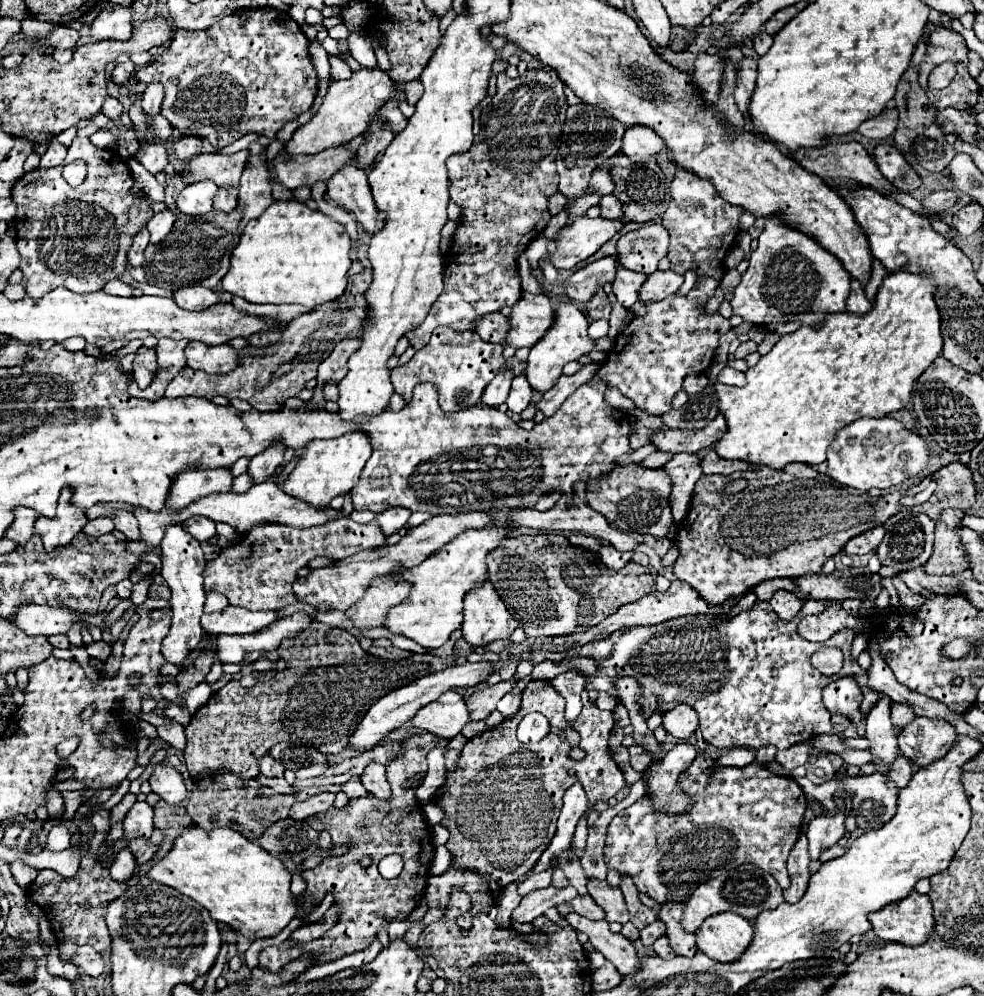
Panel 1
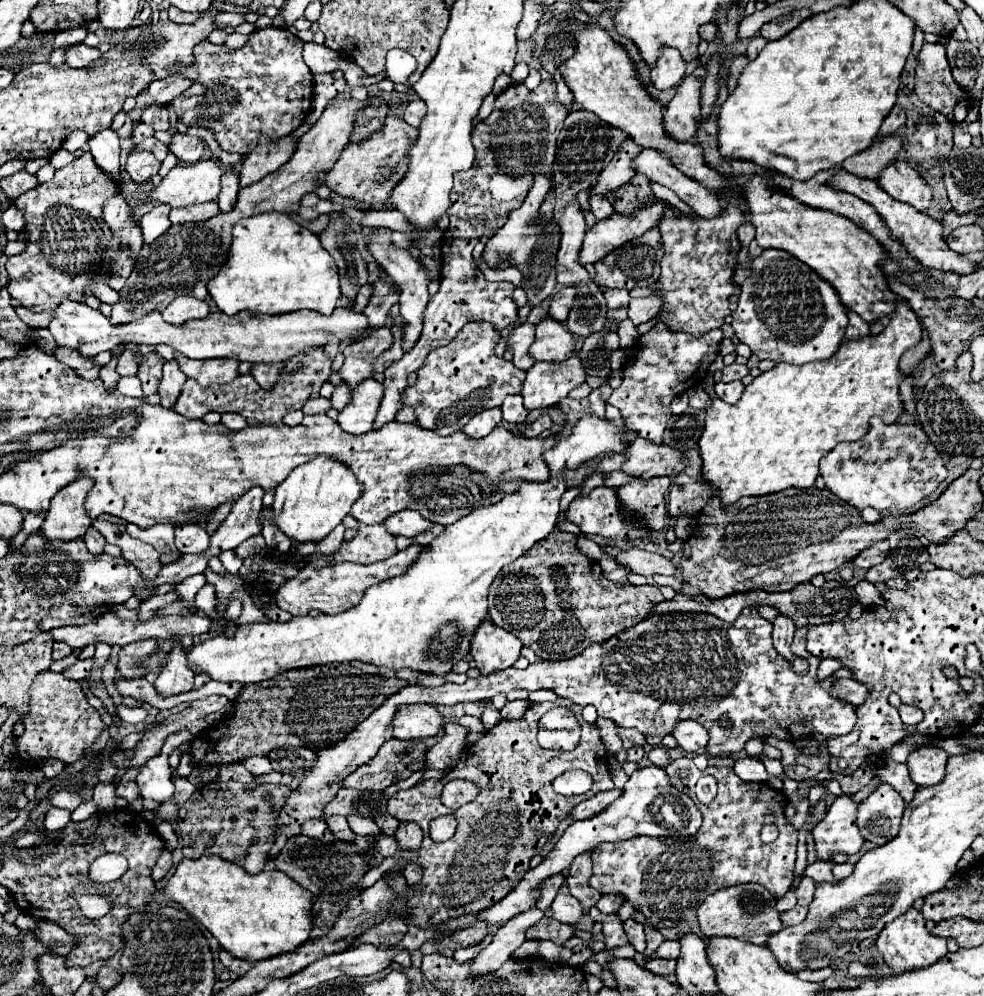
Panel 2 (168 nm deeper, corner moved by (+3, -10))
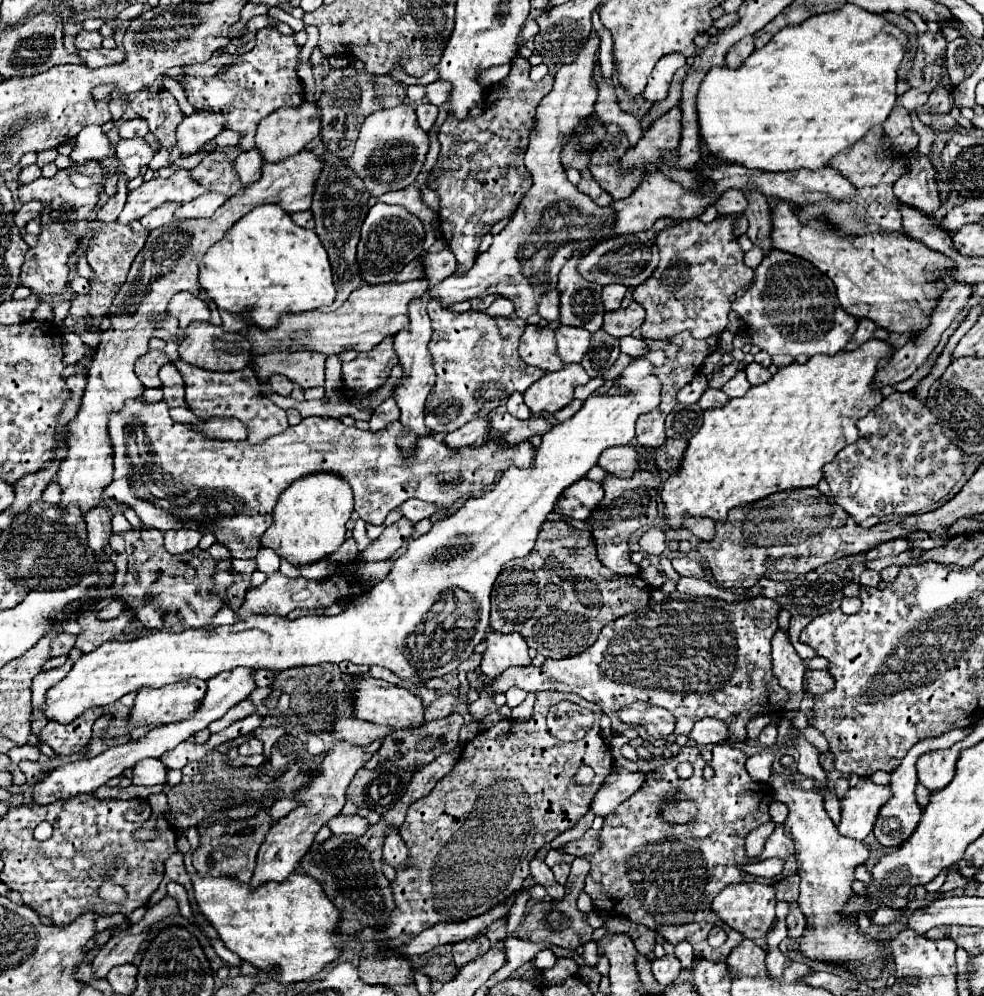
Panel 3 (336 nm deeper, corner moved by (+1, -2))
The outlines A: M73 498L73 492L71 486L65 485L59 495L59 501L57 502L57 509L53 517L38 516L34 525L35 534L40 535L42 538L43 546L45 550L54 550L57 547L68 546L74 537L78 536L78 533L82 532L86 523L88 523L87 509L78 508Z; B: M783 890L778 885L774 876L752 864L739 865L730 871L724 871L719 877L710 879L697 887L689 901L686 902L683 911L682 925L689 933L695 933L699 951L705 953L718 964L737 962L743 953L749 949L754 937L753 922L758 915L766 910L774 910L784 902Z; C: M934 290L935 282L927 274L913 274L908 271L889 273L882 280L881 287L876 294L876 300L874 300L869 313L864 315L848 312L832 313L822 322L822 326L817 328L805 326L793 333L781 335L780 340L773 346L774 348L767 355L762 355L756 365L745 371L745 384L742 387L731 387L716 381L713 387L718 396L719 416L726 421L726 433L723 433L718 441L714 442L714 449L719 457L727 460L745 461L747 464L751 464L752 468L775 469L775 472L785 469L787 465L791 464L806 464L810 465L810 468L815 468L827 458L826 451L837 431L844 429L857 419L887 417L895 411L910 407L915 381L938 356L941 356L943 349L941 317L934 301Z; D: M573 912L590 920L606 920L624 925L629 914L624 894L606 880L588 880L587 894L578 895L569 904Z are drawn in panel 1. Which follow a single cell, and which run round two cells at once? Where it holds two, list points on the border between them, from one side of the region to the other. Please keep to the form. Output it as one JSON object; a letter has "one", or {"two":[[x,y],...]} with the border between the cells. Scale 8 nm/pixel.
{"A":"one","B":{"two":[[751,923],[735,912],[717,912],[708,916],[695,932]]},"C":"one","D":{"two":[[587,894],[602,909],[605,919]]}}

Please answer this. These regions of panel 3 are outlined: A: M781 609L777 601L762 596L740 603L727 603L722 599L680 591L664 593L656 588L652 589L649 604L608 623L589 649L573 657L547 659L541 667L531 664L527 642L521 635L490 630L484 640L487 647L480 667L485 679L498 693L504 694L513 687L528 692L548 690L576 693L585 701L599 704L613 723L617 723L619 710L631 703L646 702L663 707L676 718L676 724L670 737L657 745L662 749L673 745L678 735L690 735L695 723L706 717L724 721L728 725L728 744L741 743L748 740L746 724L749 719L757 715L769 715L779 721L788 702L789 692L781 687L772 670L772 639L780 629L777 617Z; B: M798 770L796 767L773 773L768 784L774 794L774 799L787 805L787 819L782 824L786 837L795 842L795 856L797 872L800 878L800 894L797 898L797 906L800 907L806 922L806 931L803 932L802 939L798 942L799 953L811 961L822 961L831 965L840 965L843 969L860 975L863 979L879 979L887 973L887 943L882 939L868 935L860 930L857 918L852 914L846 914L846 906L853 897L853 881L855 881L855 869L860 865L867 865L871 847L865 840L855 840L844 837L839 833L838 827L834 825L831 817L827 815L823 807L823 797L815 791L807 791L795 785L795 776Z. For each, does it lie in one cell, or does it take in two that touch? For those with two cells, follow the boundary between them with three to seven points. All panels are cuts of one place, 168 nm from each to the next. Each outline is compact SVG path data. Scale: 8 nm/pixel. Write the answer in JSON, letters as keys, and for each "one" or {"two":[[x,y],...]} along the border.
{"A":{"two":[[531,665],[509,666],[497,678],[493,678],[490,681]]},"B":"one"}

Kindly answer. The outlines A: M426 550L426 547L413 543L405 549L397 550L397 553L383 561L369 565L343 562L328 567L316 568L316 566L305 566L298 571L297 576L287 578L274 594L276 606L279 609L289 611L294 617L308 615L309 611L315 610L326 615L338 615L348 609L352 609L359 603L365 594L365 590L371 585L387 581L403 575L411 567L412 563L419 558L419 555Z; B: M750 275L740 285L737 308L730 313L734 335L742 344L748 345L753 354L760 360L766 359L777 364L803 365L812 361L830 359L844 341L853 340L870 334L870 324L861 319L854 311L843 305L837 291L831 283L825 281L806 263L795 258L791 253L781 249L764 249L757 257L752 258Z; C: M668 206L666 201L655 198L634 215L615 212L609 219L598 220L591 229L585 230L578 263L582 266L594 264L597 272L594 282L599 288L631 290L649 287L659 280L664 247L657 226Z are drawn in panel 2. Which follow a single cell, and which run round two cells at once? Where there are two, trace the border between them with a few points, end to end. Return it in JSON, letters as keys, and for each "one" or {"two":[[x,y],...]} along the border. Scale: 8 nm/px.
{"A":"one","B":{"two":[[846,308],[847,323],[842,335],[844,340]]},"C":{"two":[[656,227],[652,227],[621,244],[593,263]]}}

